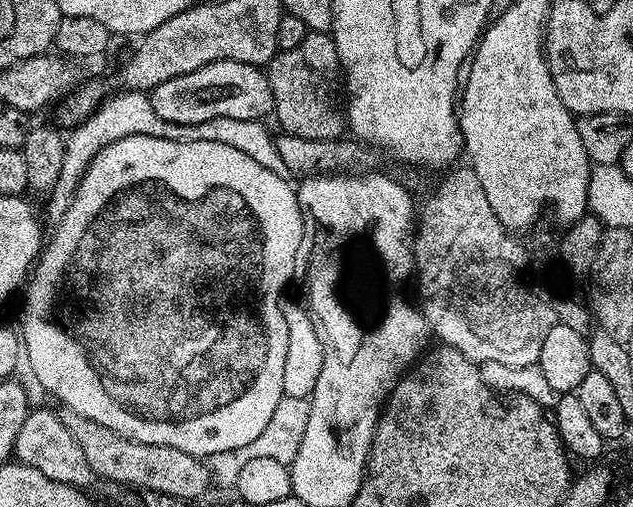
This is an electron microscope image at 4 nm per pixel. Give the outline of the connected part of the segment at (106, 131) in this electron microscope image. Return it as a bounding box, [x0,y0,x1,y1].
[60,90,291,190]

